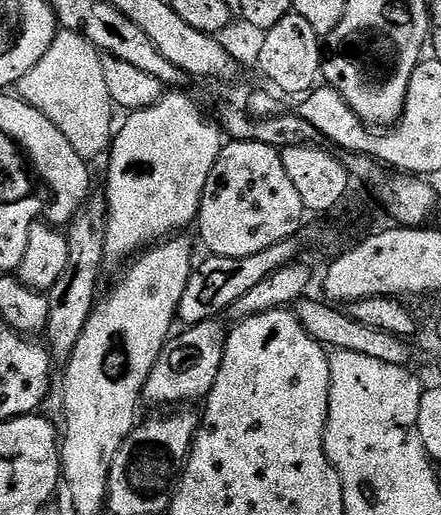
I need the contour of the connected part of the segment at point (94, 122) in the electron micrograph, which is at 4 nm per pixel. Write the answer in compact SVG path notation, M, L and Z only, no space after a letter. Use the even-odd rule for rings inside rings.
M56 31L54 44L45 58L41 58L41 62L19 80L17 92L20 99L41 110L61 130L83 160L93 162L110 149L115 130L115 105L105 81L103 56L81 34Z

